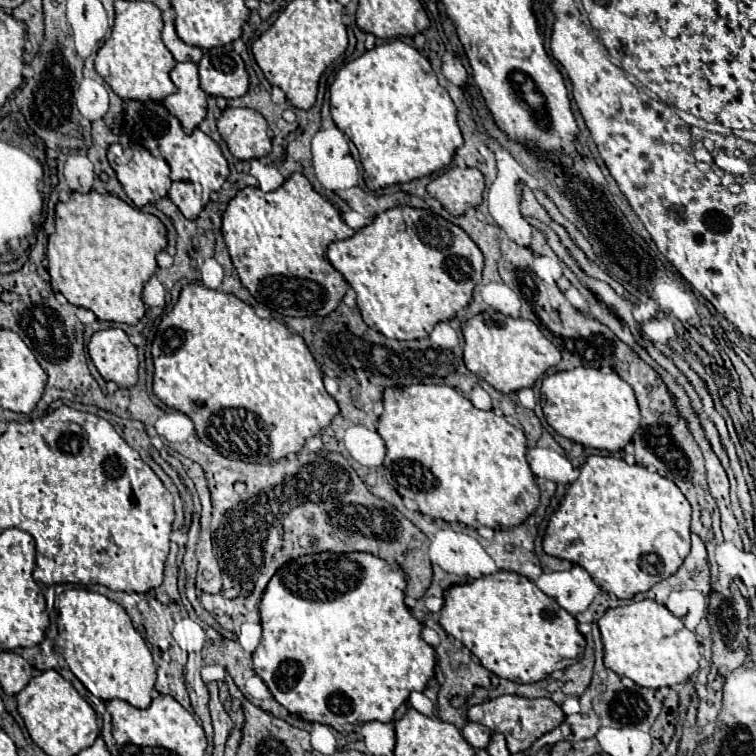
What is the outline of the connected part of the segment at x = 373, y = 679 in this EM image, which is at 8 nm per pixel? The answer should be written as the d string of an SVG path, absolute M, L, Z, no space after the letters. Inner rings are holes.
M322 552L322 554L310 554L310 556L300 556L296 560L290 560L272 576L272 580L268 582L268 588L262 596L262 602L260 602L262 640L252 654L254 672L266 682L266 686L272 692L272 696L276 698L276 702L282 704L292 716L298 716L302 720L328 724L338 732L342 732L342 730L356 732L356 730L360 730L362 724L366 724L370 720L392 722L394 712L398 710L398 706L402 706L408 700L410 692L414 692L414 690L422 692L426 688L426 682L430 678L434 678L434 666L436 666L434 648L428 646L420 636L422 622L418 622L412 616L410 608L404 604L404 588L406 588L406 576L396 562L386 562L382 558L376 558L376 556L364 554L364 552L350 552L350 554Z

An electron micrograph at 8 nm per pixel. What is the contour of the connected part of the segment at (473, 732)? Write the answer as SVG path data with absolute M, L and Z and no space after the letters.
M468 722L468 724L462 728L462 736L464 736L464 738L466 738L474 748L486 748L488 742L490 742L492 730L486 728L484 724Z

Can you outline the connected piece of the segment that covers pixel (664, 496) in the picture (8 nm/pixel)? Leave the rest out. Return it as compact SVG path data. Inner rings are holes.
M588 456L580 468L580 476L568 488L564 502L548 522L544 552L584 568L600 590L626 600L670 578L682 566L690 552L690 504L672 480L656 472L636 464L628 466L622 458L614 456Z

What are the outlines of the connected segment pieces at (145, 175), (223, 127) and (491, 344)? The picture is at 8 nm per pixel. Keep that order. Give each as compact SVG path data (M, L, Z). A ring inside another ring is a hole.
M114 142L108 146L108 162L114 168L126 196L138 206L146 206L150 202L156 202L158 198L164 198L172 186L170 180L170 168L162 158L156 158L150 150L146 150L140 144L130 144L128 148L124 148L122 144Z
M226 108L218 120L218 132L238 160L262 158L272 150L268 124L252 108Z
M486 310L466 320L462 324L462 334L466 368L504 394L532 388L548 368L560 362L558 348L544 338L534 322L510 318L496 310Z

